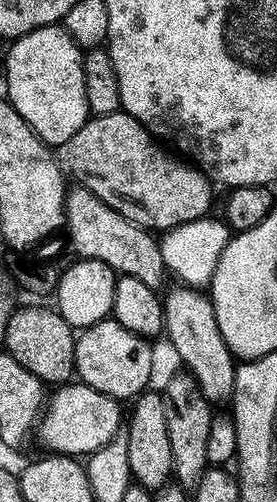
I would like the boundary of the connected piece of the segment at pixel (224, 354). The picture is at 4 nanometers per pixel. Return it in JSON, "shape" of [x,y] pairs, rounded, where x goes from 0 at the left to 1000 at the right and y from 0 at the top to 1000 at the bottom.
{"shape":[[[650,564],[628,566],[610,586],[592,586],[581,620],[596,637],[592,669],[610,669],[610,687],[639,701],[664,733],[711,759],[718,779],[762,803],[823,801],[841,787],[856,727],[838,699],[791,667],[769,604],[722,574]]]}

